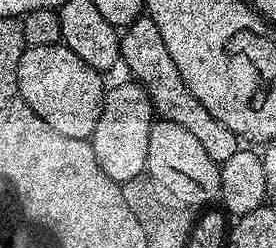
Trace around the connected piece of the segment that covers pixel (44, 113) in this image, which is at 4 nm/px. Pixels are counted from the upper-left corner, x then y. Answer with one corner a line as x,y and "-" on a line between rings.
62,43
50,46
26,47
16,65
18,91
26,103
58,135
70,135
70,139
89,140
98,127
98,115
104,106
105,78
94,67
82,63
74,51

